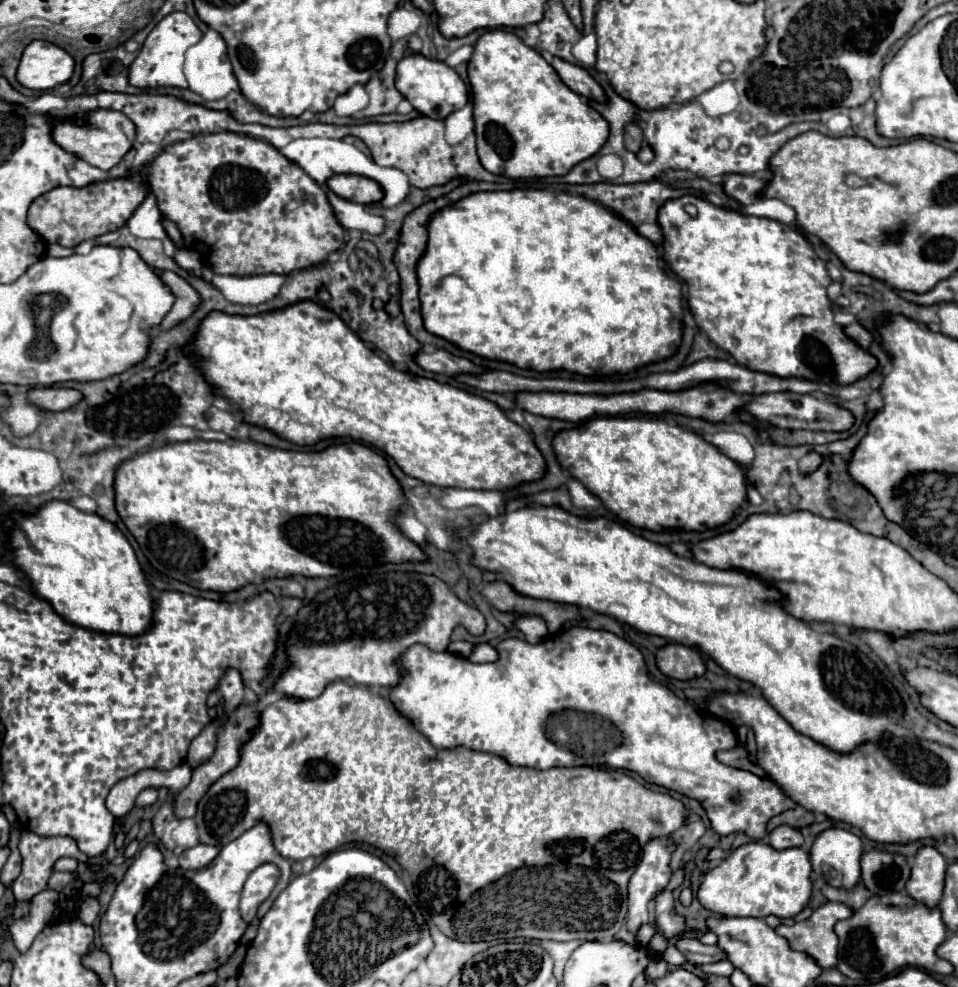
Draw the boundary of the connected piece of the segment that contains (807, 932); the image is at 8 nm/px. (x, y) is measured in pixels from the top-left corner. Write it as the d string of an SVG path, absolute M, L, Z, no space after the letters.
M826 902L814 910L808 920L796 922L792 926L778 926L776 934L786 938L790 948L808 954L820 968L836 966L838 938L834 934L834 924L852 916L852 910L838 902Z

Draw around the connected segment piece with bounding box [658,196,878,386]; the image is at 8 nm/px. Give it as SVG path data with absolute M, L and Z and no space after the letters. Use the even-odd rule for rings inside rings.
M696 196L668 200L660 208L658 224L666 238L664 258L670 270L674 270L688 288L688 304L696 324L714 344L730 352L738 364L754 372L830 386L854 384L878 368L876 356L862 350L840 326L834 326L834 302L826 292L832 278L826 270L826 262L818 258L810 242L798 230L776 220L742 216ZM688 202L698 208L696 218L686 214L684 206Z

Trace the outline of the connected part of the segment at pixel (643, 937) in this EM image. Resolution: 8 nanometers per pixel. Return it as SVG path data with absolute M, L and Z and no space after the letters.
M642 924L642 926L638 928L636 940L638 940L640 946L648 946L648 942L654 938L654 934L656 934L656 928L654 928L652 924Z

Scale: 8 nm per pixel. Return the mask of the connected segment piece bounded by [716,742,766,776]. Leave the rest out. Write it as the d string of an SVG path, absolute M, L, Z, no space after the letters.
M738 742L736 748L728 753L717 753L716 758L728 766L736 766L736 768L742 768L742 770L750 770L750 772L754 772L758 776L766 776L766 772L758 764L754 764L750 760L750 752L742 742Z

